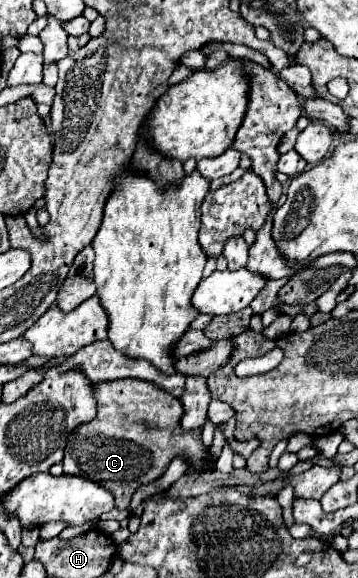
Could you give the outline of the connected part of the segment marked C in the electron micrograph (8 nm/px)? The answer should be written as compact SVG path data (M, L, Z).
M116 379L116 381L100 381L94 383L94 399L96 399L96 417L88 423L78 425L66 441L64 449L64 473L66 475L80 475L96 481L98 485L106 487L116 497L116 507L126 509L130 505L130 499L134 491L140 485L148 485L154 479L158 479L166 467L170 465L172 457L182 455L192 465L200 465L202 461L210 459L208 451L200 445L200 433L202 431L184 431L180 429L180 417L182 417L182 405L176 397L170 393L164 393L160 387L148 383L148 381L136 381L136 379Z

